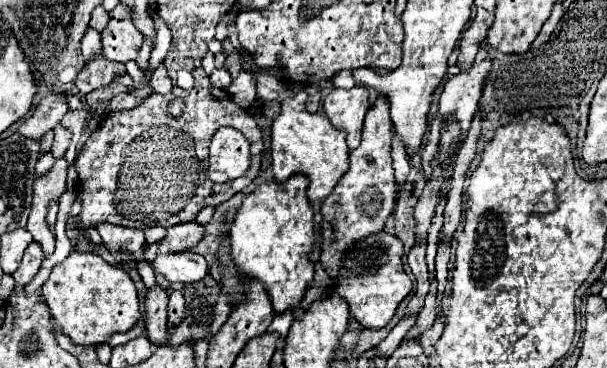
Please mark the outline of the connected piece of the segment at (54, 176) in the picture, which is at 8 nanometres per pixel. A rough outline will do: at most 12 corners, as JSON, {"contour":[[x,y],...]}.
{"contour":[[66,157],[36,179],[26,229],[46,257],[54,235],[46,225],[48,205],[66,187]]}

